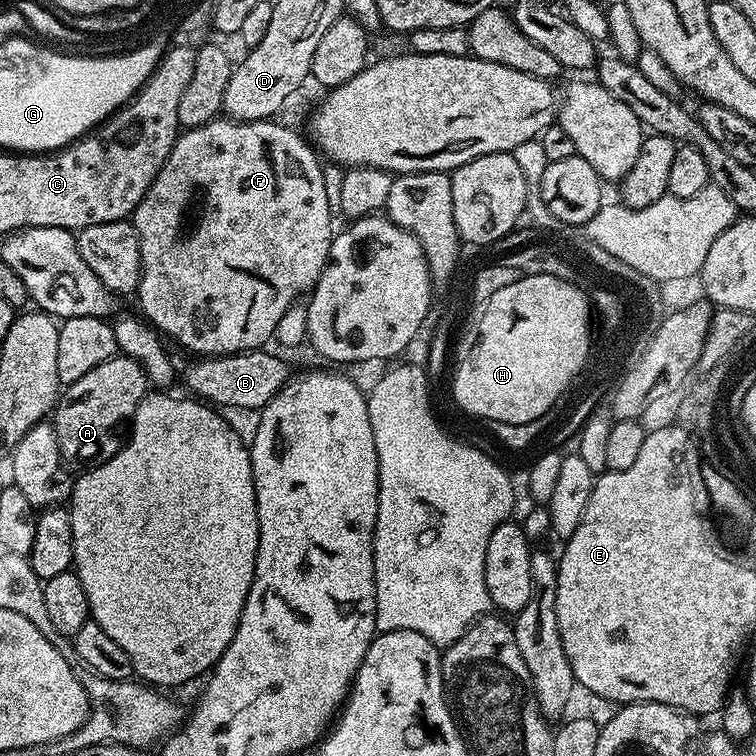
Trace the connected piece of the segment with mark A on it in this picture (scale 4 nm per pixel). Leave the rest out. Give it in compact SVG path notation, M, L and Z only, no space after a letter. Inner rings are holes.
M123 354L111 356L102 362L102 366L94 366L90 374L82 374L78 382L67 385L50 420L56 428L58 446L65 461L72 463L73 460L89 469L114 458L114 454L124 447L132 415L143 402L149 388L144 367L134 358Z

